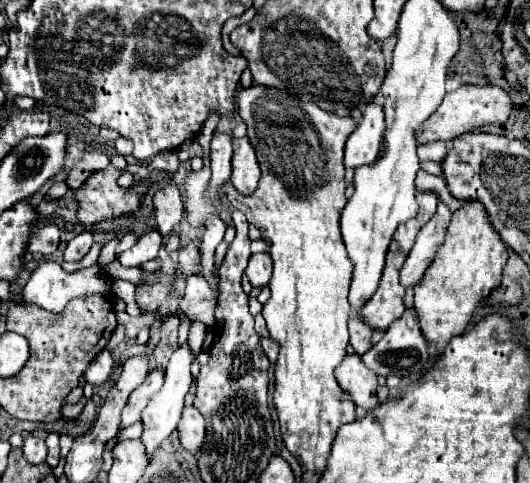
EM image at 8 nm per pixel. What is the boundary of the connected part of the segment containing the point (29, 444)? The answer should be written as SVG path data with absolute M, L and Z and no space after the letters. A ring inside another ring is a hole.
M28 435L24 439L24 447L22 449L24 449L26 461L30 461L32 465L38 465L38 463L46 461L46 443L40 437Z

